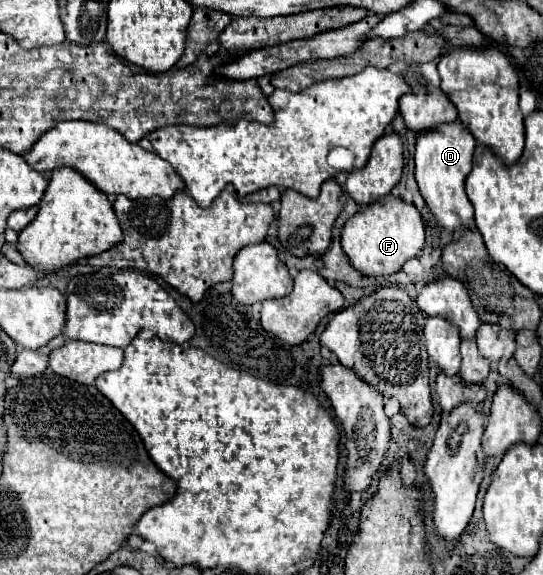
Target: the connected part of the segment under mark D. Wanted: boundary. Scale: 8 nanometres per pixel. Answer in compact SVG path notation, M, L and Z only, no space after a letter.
M460 121L438 125L434 131L418 135L414 153L416 183L430 213L446 231L466 231L466 227L470 229L470 223L474 219L474 207L468 201L465 191L466 175L472 169L474 147L474 137L470 135L470 131L466 131L466 127Z

